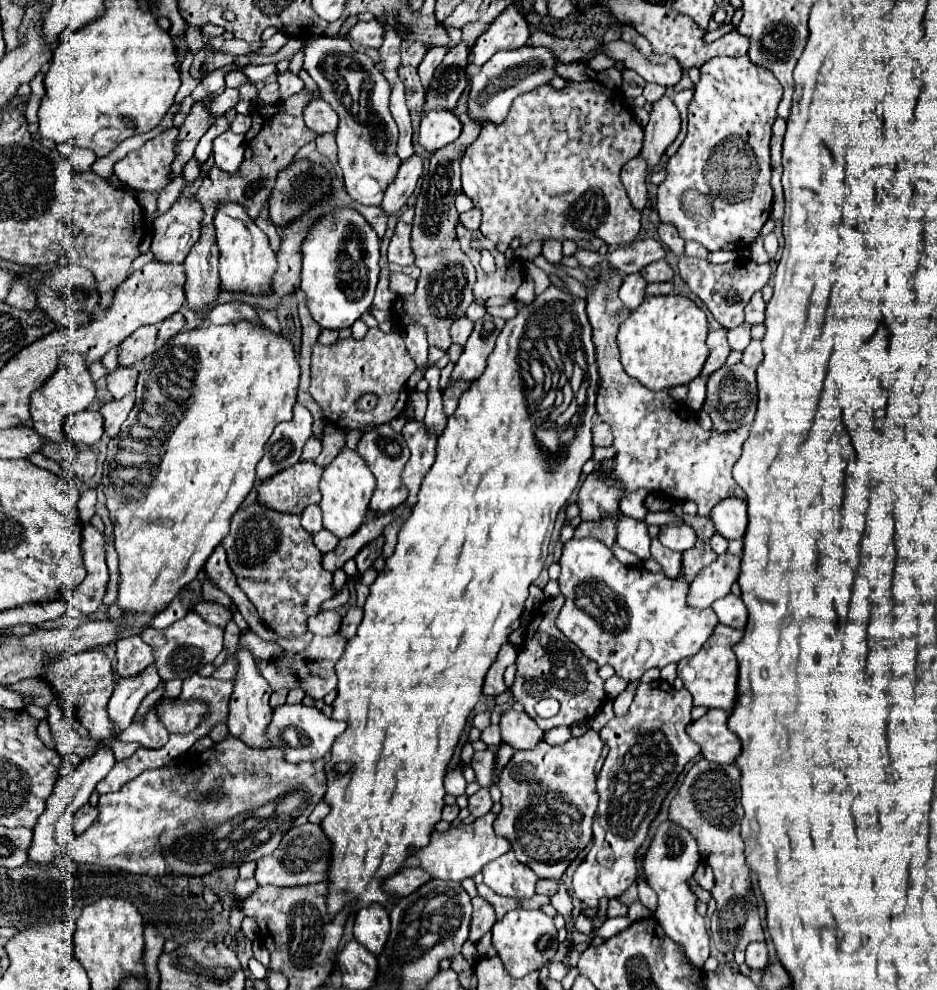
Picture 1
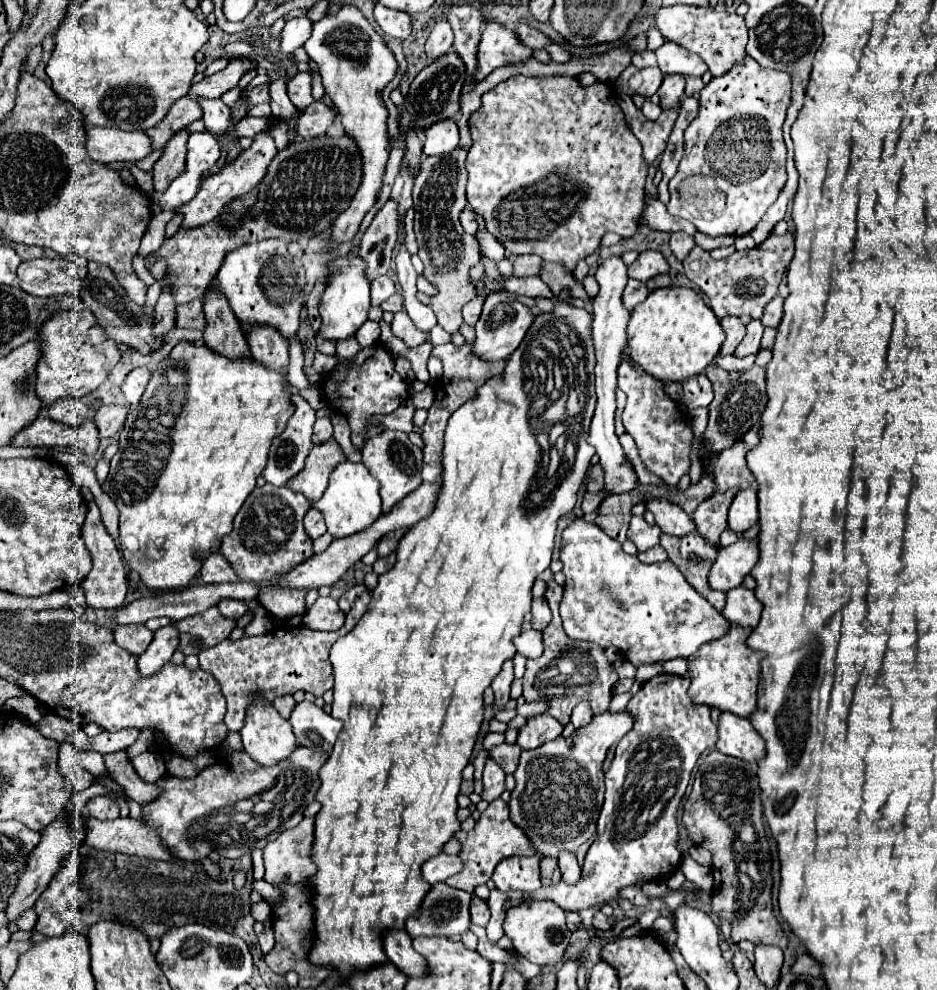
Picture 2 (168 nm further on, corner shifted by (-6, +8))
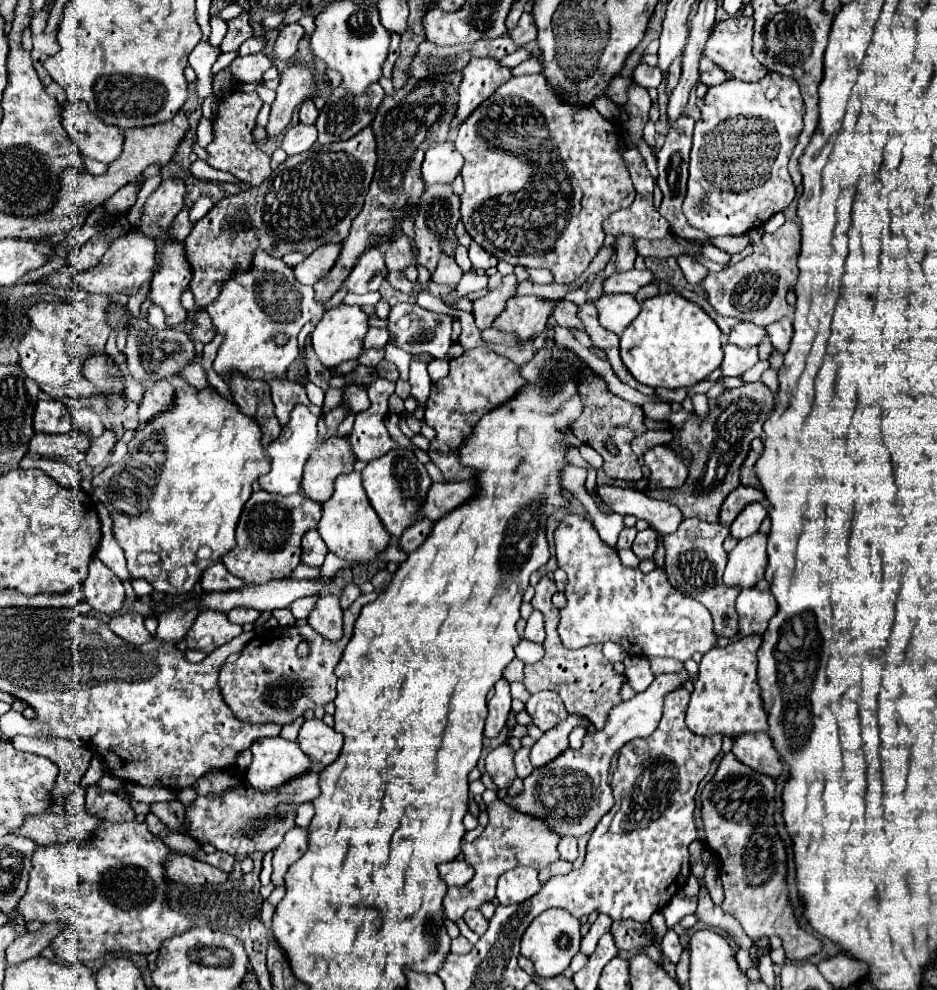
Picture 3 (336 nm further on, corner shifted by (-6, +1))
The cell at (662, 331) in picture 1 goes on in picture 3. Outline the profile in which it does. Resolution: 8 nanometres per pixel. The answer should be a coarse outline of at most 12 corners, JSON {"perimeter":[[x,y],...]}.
{"perimeter":[[657,294],[621,334],[641,384],[689,388],[721,366],[721,330]]}

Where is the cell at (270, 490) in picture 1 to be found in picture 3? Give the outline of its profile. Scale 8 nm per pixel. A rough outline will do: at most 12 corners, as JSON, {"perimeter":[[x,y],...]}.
{"perimeter":[[331,436],[307,464],[301,490],[323,504],[335,478],[353,470],[345,436]]}

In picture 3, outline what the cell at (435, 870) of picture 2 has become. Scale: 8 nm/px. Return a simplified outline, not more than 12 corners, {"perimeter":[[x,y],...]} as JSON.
{"perimeter":[[467,862],[439,864],[439,876],[449,886],[465,886],[473,878]]}

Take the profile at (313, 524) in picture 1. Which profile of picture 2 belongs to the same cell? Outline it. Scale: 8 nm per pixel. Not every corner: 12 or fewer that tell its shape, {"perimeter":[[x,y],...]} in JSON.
{"perimeter":[[315,509],[303,519],[305,531],[317,539],[327,531],[323,515]]}

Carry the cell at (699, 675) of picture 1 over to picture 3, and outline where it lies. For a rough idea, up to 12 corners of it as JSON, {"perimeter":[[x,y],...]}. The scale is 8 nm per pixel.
{"perimeter":[[761,636],[713,648],[687,706],[695,734],[767,732]]}

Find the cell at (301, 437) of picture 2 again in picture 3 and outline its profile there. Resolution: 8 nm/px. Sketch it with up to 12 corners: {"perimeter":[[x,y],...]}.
{"perimeter":[[297,404],[277,440],[267,492],[299,492],[303,468],[317,448],[317,416]]}

